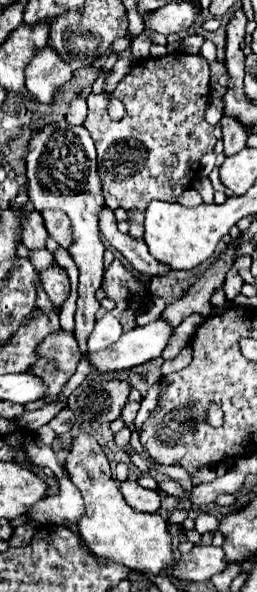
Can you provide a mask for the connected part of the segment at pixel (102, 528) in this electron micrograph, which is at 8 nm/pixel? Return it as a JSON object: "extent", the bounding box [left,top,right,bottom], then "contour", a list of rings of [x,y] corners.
{"extent":[65,434,175,576],"contour":[[[79,434],[79,436],[73,440],[73,448],[71,448],[69,456],[67,456],[65,468],[67,468],[67,472],[69,472],[71,482],[73,482],[73,484],[81,490],[81,494],[83,494],[87,512],[85,512],[85,518],[81,518],[77,526],[79,526],[79,532],[81,532],[83,540],[87,542],[89,550],[91,550],[95,556],[99,556],[99,558],[109,558],[109,560],[115,560],[115,562],[125,564],[125,566],[131,568],[131,570],[141,570],[141,572],[149,572],[149,574],[155,574],[155,576],[157,576],[159,572],[163,572],[163,570],[169,572],[169,570],[173,568],[173,564],[175,564],[173,548],[171,548],[171,540],[173,540],[173,538],[171,538],[167,520],[165,520],[161,514],[137,512],[137,510],[133,510],[133,508],[125,502],[125,498],[123,498],[123,494],[121,494],[117,482],[111,478],[109,460],[107,460],[103,448],[97,444],[97,440],[95,440],[93,436],[89,436],[89,434]]]}

